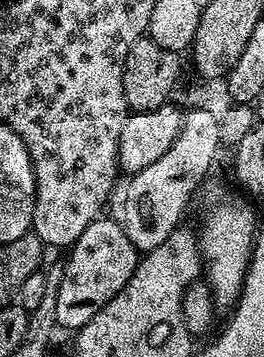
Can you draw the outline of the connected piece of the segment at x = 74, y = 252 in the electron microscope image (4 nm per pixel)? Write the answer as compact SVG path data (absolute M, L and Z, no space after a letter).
M107 217L96 218L89 228L85 228L85 232L81 232L74 246L70 247L68 254L71 255L67 262L62 263L63 279L57 297L57 320L63 330L78 332L82 326L89 324L89 320L93 320L93 316L97 316L97 312L101 312L101 308L105 308L105 304L109 304L109 300L113 300L113 296L117 296L117 292L129 284L129 278L139 264L140 251L135 249L133 240L129 240L122 221L115 219L114 222Z

